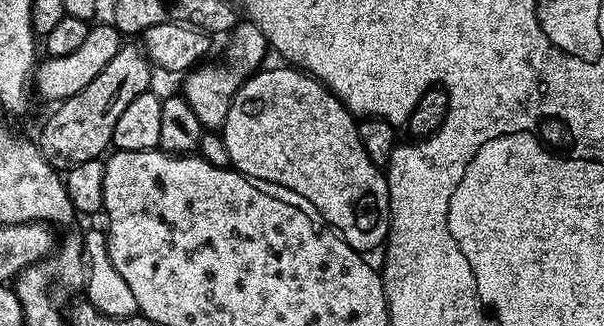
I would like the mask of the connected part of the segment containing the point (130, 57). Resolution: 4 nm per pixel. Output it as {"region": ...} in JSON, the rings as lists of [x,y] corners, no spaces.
{"region":[[[122,45],[114,58],[74,97],[63,100],[60,107],[44,123],[40,131],[38,146],[44,154],[44,159],[57,171],[69,171],[74,165],[82,165],[82,161],[99,159],[112,147],[112,134],[118,116],[142,93],[146,93],[152,86],[154,68],[144,54],[143,46],[128,47]]]}

